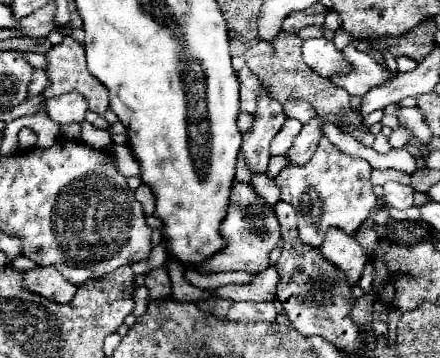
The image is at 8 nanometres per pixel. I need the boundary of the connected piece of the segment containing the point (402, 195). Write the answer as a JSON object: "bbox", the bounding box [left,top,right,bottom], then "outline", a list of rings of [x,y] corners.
{"bbox":[383,183,413,209],"outline":[[[385,183],[383,185],[383,191],[385,191],[385,199],[391,207],[395,209],[409,209],[413,207],[413,187],[411,185],[401,185],[401,183]]]}

